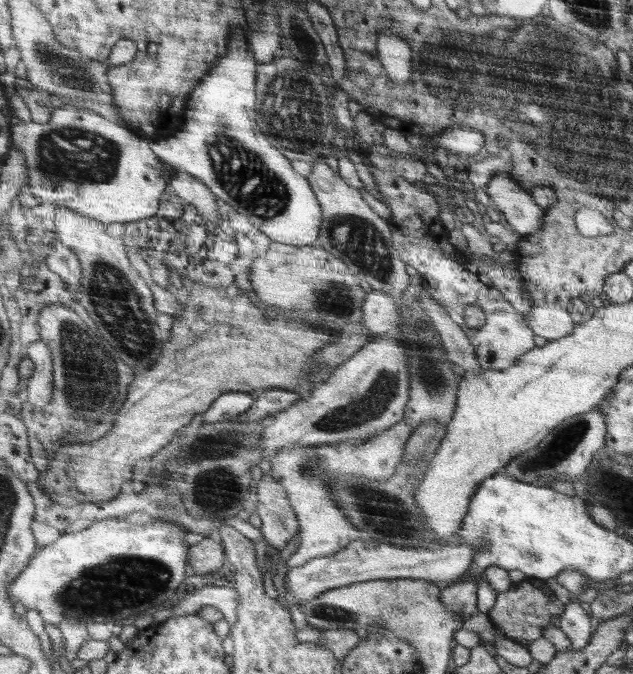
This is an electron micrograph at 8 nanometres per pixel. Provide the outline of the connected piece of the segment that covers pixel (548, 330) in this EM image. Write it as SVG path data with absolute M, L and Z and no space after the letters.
M546 302L534 303L530 308L530 314L522 317L526 319L526 325L536 335L543 336L548 341L570 336L577 325L566 308L556 304L546 304Z

